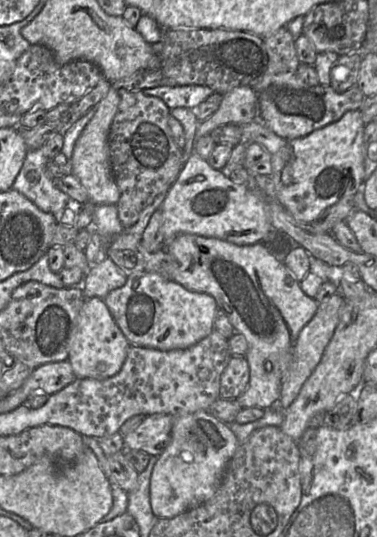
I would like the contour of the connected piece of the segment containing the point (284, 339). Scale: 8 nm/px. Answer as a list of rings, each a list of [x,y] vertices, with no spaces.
[[[180,234],[169,241],[165,249],[178,264],[171,279],[188,290],[213,296],[218,308],[226,313],[234,330],[241,333],[247,340],[248,349],[245,358],[249,365],[250,379],[246,390],[235,399],[241,410],[247,407],[270,408],[279,400],[282,381],[265,370],[265,363],[267,361],[272,363],[279,353],[292,353],[299,333],[318,309],[319,304],[316,299],[307,296],[301,290],[300,283],[294,279],[284,262],[277,259],[262,242],[253,245],[237,245],[216,237]]]

